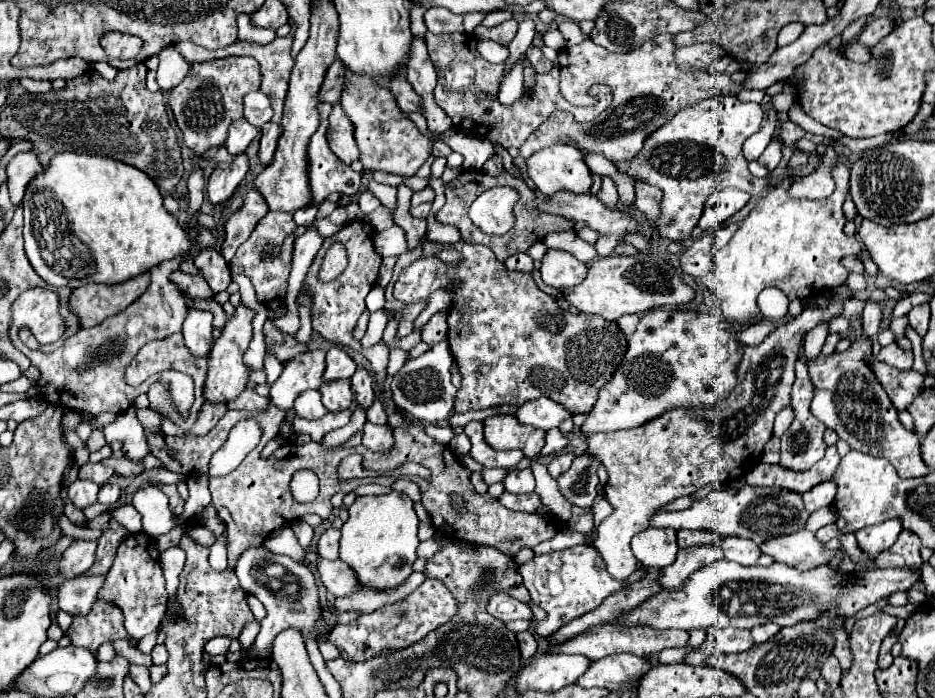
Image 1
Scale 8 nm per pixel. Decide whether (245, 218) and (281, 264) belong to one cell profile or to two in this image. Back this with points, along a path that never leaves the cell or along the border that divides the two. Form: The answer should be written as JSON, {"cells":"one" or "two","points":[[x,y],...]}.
{"cells":"two","points":[[229,263],[235,257],[239,246],[251,237],[257,224],[270,211]]}

